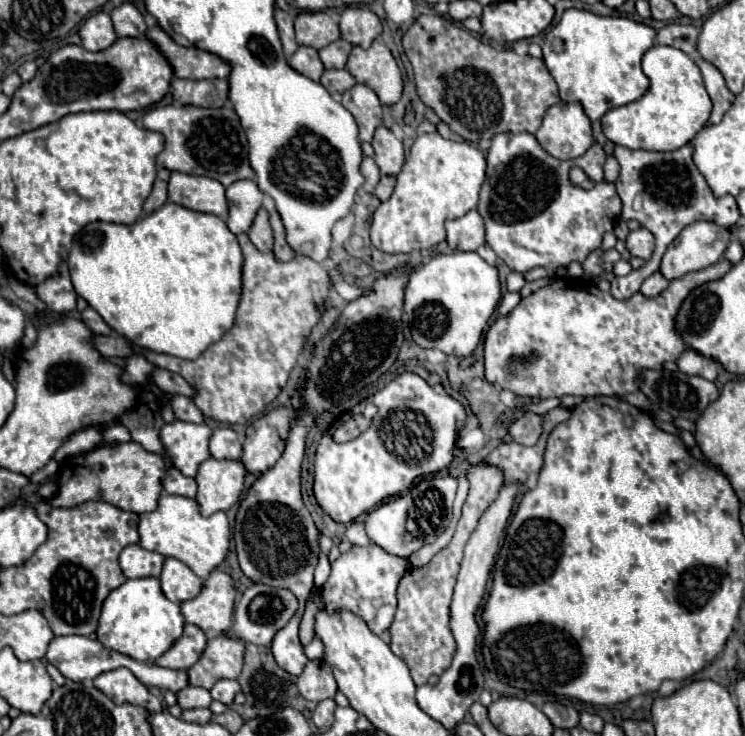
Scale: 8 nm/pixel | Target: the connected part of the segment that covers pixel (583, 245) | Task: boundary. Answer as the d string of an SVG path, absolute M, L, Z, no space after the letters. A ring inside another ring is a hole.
M529 132L497 134L487 154L487 178L479 194L479 214L485 220L487 244L511 270L519 272L527 272L529 268L537 266L545 266L555 272L561 266L569 266L569 262L583 262L591 250L601 246L603 234L613 230L621 214L621 202L615 184L607 184L603 180L603 164L605 152L597 142L583 156L563 162L547 154L537 138ZM571 166L581 166L587 176L595 180L595 186L591 190L571 186L567 176Z

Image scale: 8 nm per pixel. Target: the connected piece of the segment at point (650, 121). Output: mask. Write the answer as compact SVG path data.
M653 46L645 52L643 56L643 72L645 76L649 76L651 86L647 90L647 94L631 104L619 106L609 110L603 118L603 134L619 146L627 146L633 150L655 150L655 152L669 152L669 150L677 150L681 146L685 146L687 142L693 140L693 136L707 124L709 114L711 114L711 98L703 86L703 78L701 78L701 70L699 66L687 56L683 54L683 50L675 50L673 46Z

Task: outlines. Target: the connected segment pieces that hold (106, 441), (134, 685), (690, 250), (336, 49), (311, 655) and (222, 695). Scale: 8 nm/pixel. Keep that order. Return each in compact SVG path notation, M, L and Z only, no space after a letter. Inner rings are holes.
M111 426L103 432L101 446L113 446L113 444L119 444L119 442L129 442L129 440L131 440L131 436L127 434L125 426Z
M117 668L111 672L103 672L93 680L95 688L101 690L105 696L109 696L115 704L131 702L137 706L143 706L151 712L161 712L161 702L157 696L149 692L149 688L139 682L129 670Z
M693 222L667 248L659 272L667 280L677 280L689 272L703 270L723 258L729 238L729 230L723 230L721 226L711 226L711 222Z
M339 38L339 40L331 42L329 46L321 48L321 50L319 50L319 58L321 58L321 62L323 62L323 66L325 66L327 70L331 70L331 68L345 68L351 48L353 48L353 46L351 46L347 40L341 40L341 38Z
M313 638L313 642L309 646L305 646L305 656L309 660L321 660L323 658L323 644L319 642L319 638Z
M219 680L215 686L209 690L213 700L219 700L223 704L231 704L235 694L239 692L239 682L237 680Z

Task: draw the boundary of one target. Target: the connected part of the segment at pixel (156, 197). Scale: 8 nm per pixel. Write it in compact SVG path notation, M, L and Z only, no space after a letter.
M159 168L157 170L157 180L155 180L153 192L149 194L149 198L143 204L143 212L145 214L151 214L151 212L159 210L167 202L167 178L169 178L169 174L171 172L165 170L165 168Z

